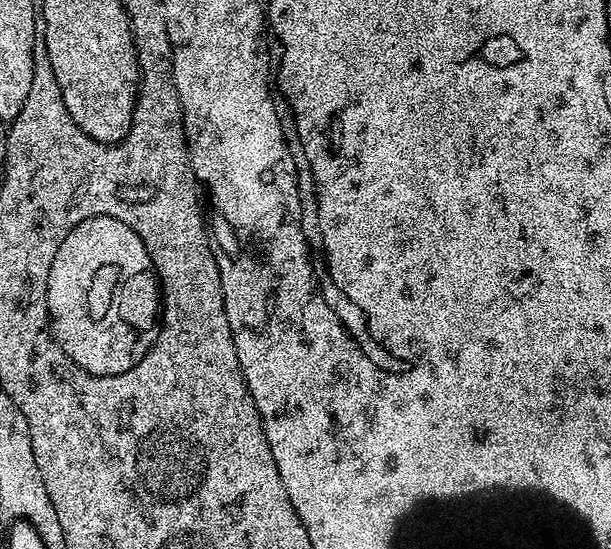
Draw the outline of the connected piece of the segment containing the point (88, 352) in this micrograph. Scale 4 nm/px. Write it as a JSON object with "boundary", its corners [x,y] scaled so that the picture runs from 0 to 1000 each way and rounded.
{"boundary":[[[191,393],[141,397],[98,437],[75,512],[75,576],[98,636],[155,685],[191,685],[213,674],[252,632],[265,596],[265,526],[242,450],[229,428]]]}

